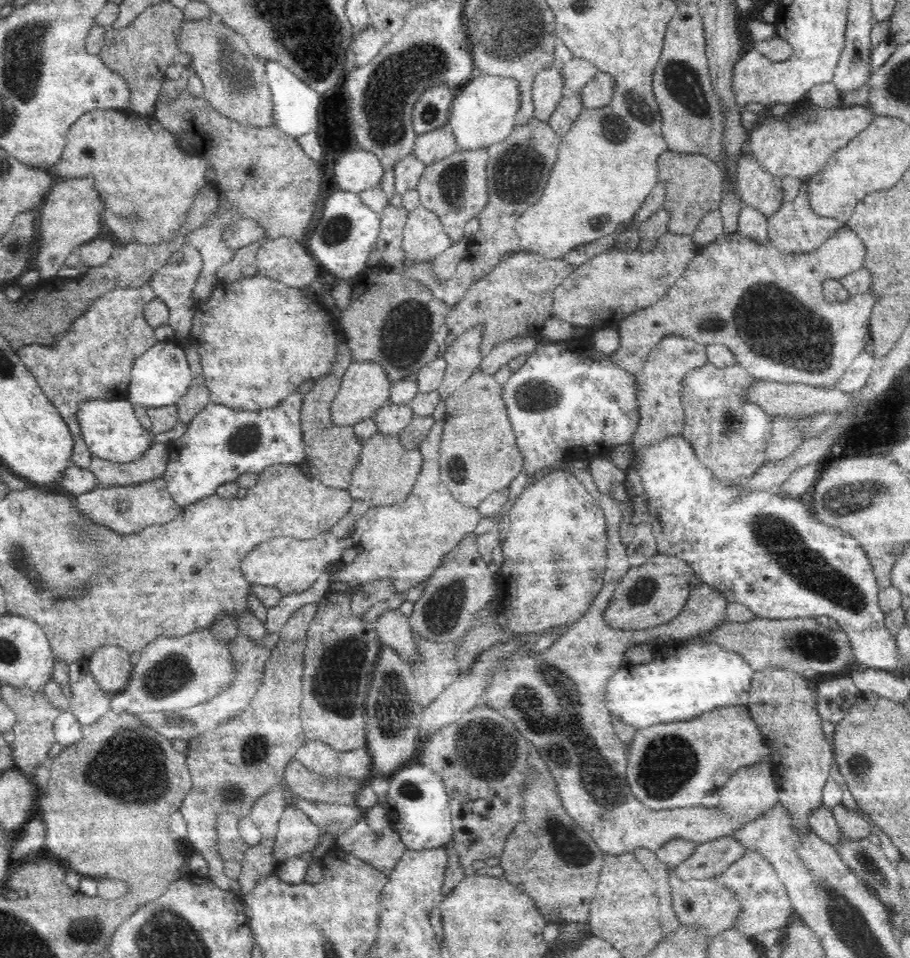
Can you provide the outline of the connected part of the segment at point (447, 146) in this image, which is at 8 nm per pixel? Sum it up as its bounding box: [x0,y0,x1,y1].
[413,124,458,165]

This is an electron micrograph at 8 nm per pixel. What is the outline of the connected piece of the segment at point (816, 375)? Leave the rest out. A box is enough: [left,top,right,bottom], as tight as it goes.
[611,226,878,386]

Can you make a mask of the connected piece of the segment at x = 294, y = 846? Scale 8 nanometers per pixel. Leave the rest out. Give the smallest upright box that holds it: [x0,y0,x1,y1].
[273,806,321,863]

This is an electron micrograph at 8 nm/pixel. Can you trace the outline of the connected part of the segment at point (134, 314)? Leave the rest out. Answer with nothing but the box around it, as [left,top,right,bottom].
[17,283,158,468]

